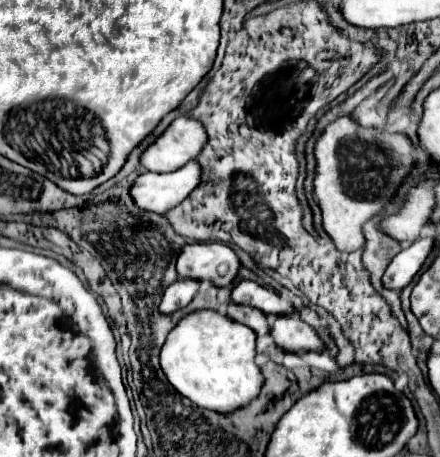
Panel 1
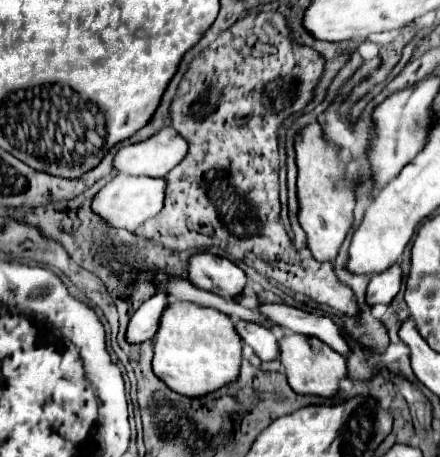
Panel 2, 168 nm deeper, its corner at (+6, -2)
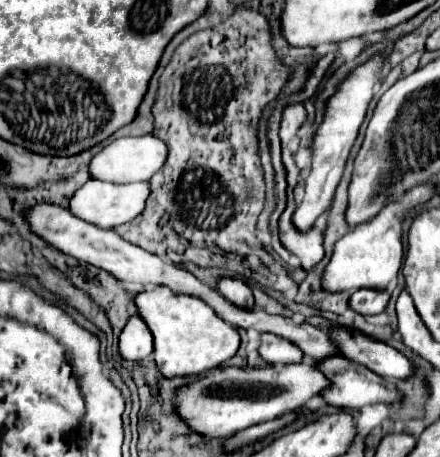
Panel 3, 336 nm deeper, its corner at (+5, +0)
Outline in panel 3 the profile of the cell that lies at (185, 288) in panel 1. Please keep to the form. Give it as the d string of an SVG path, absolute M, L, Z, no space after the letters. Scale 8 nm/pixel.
M139 314L131 316L119 336L119 352L125 360L145 360L153 352L153 336Z

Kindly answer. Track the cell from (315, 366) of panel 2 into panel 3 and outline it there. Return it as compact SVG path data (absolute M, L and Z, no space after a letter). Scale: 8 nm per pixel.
M333 354L333 358L327 358L325 362L317 362L315 368L321 370L321 374L325 374L325 378L329 378L329 386L325 390L321 390L321 398L331 406L359 410L367 404L395 404L399 400L395 380L381 378L379 374L371 372L369 368L365 368L357 362L347 360L341 354Z

